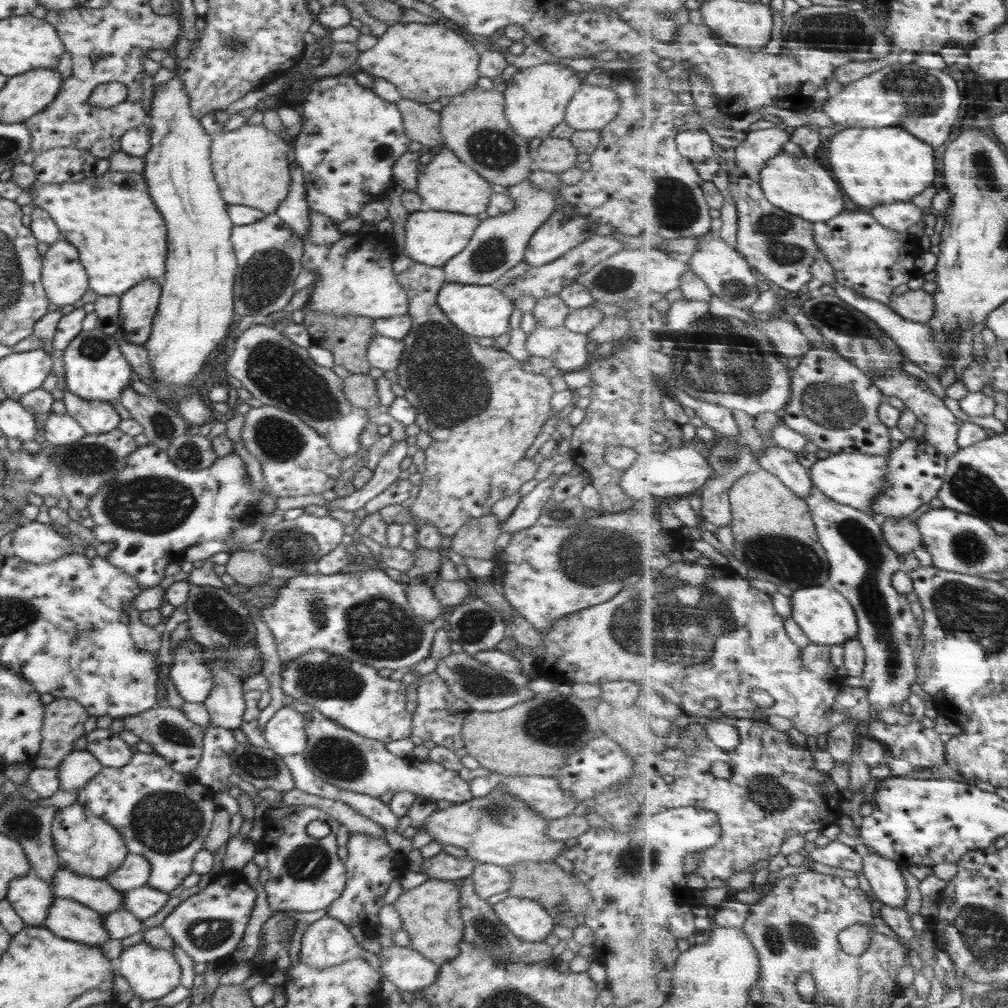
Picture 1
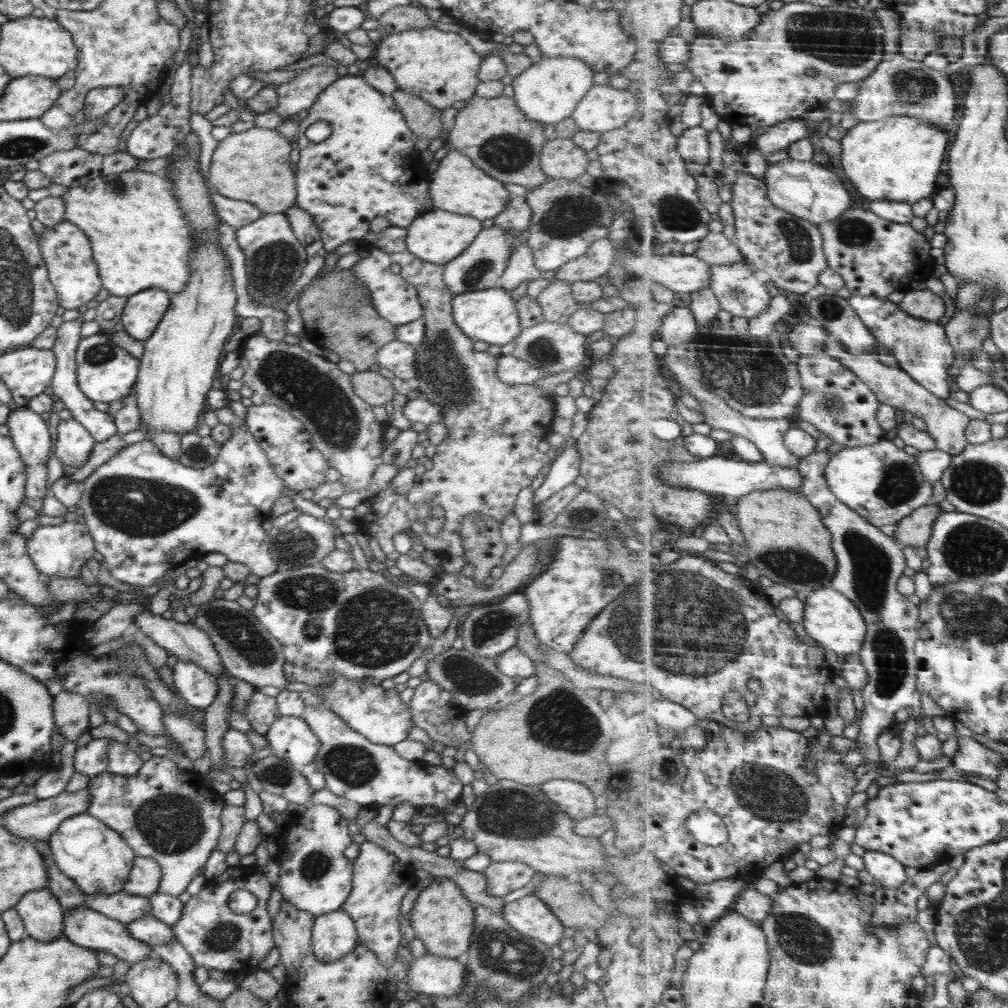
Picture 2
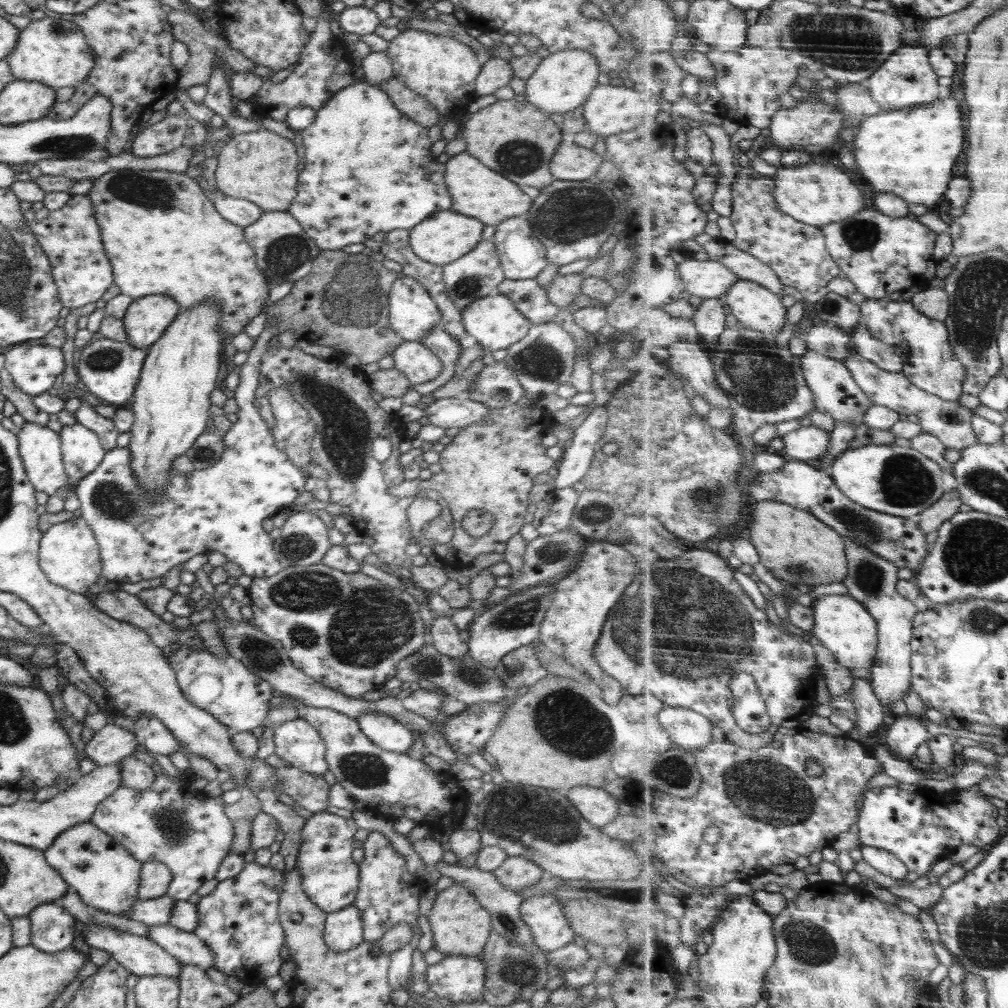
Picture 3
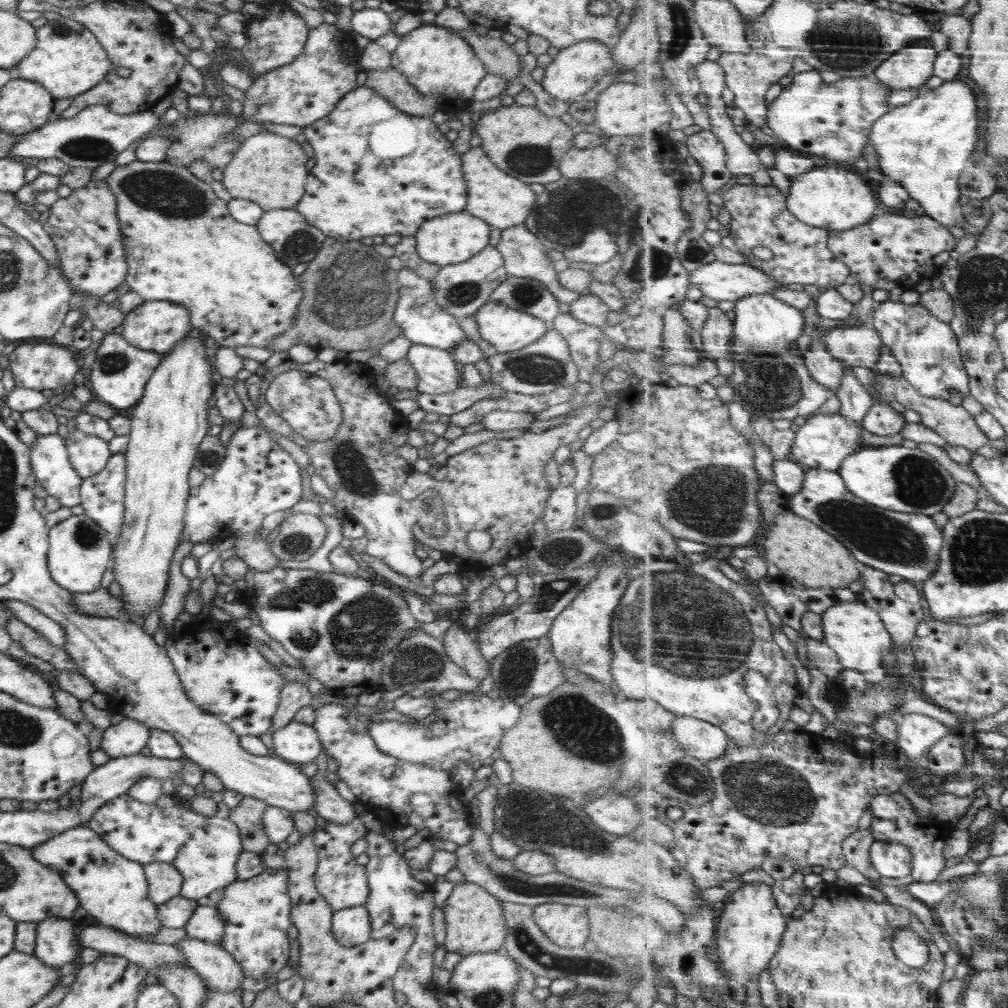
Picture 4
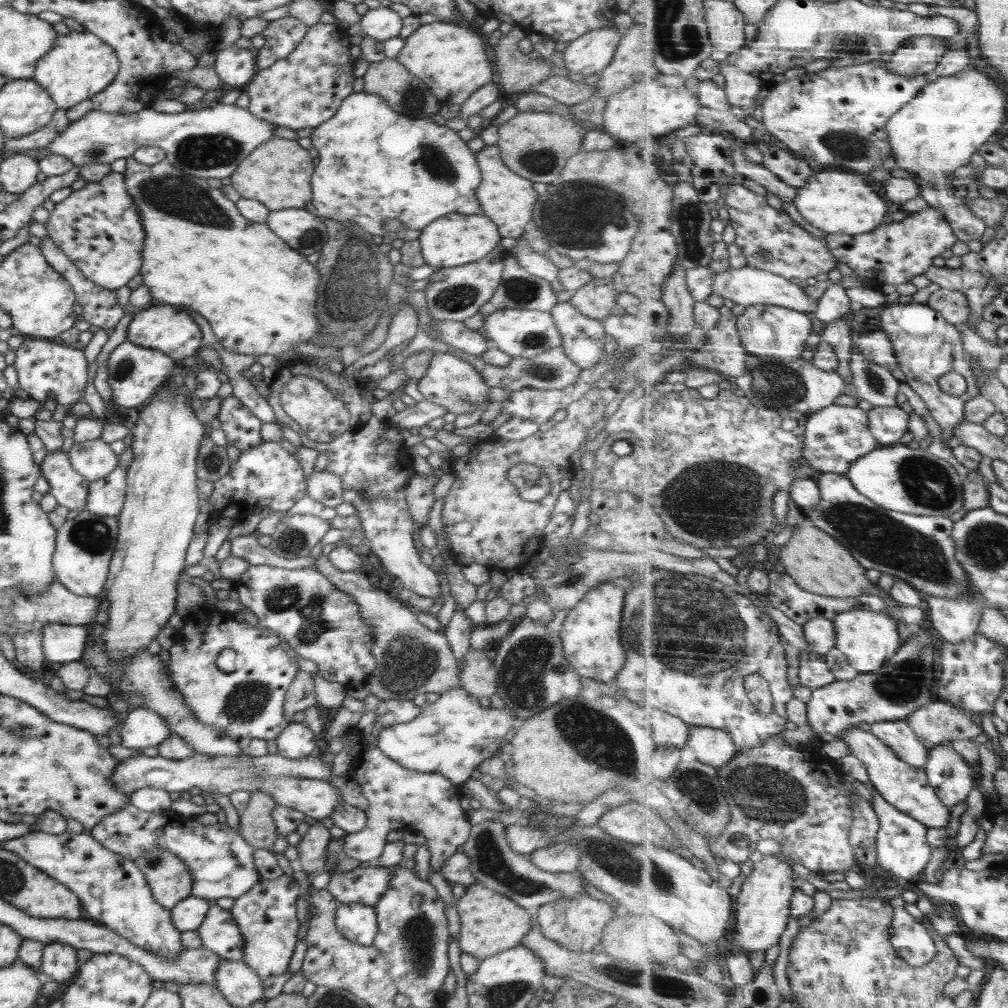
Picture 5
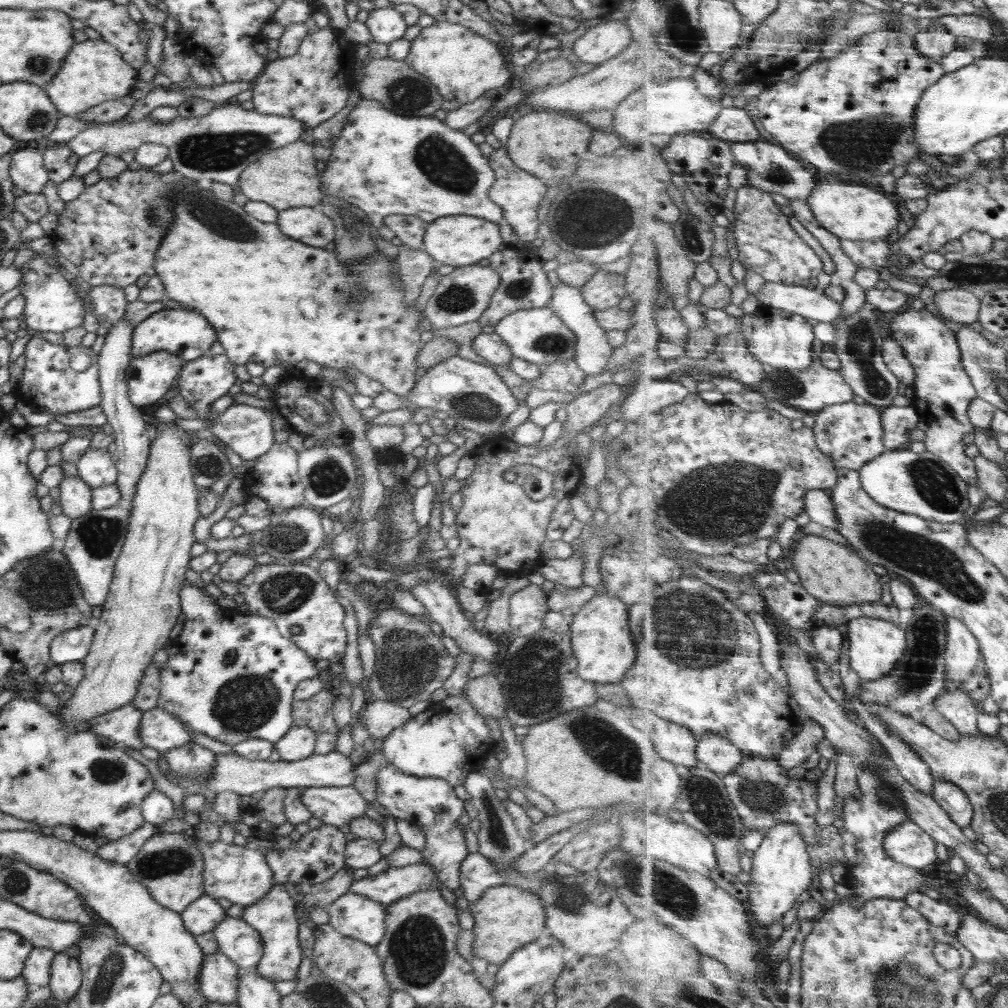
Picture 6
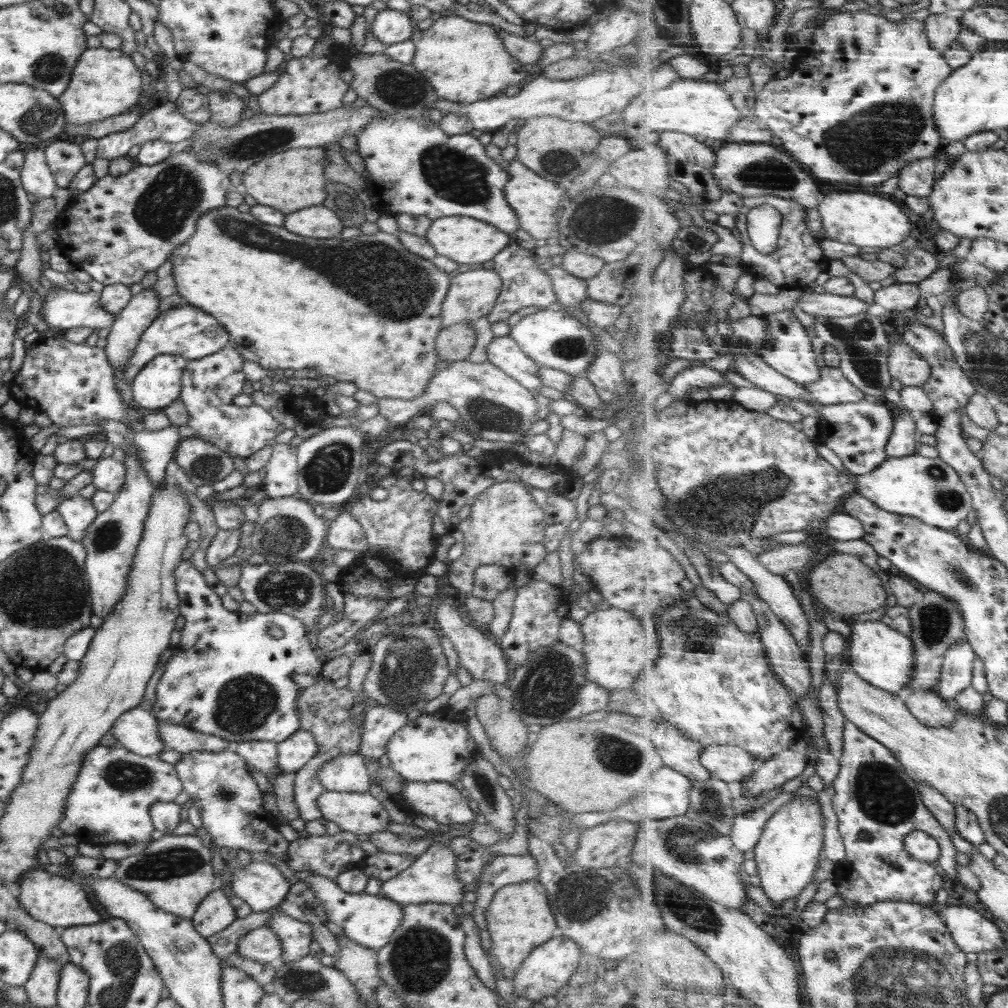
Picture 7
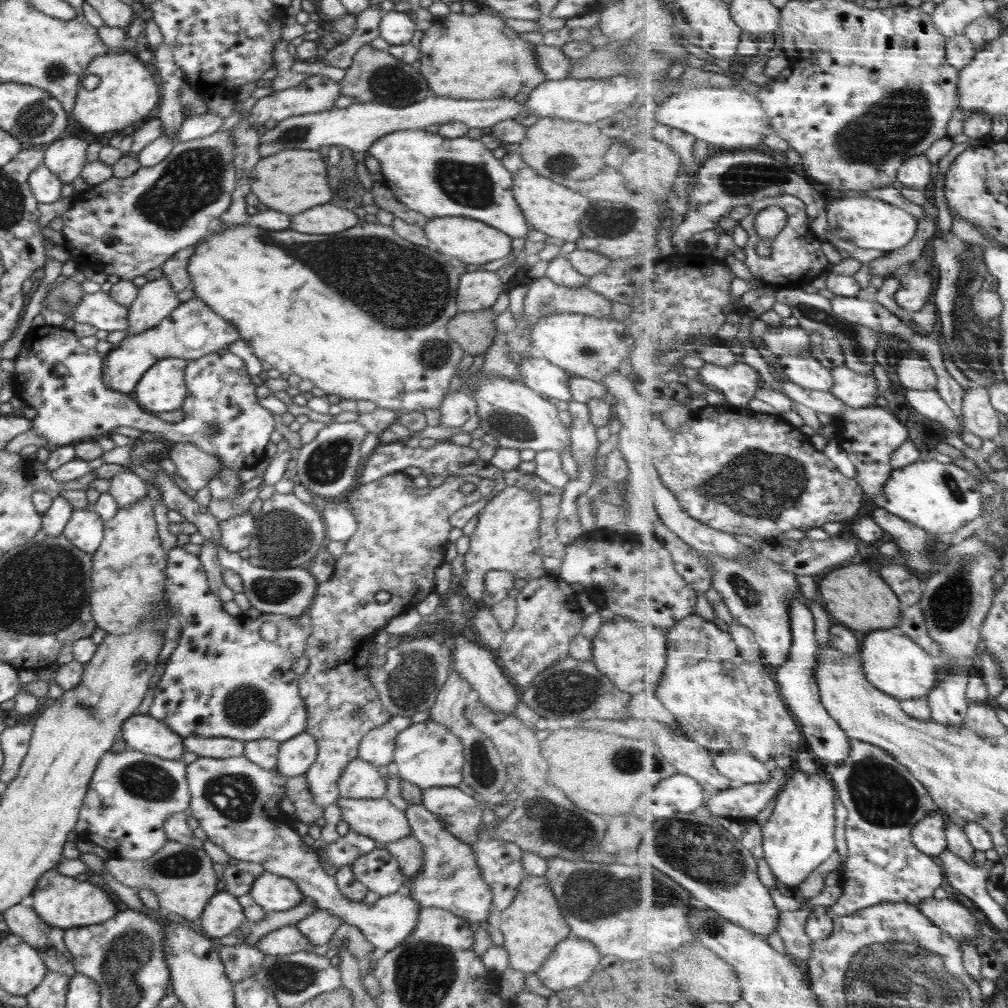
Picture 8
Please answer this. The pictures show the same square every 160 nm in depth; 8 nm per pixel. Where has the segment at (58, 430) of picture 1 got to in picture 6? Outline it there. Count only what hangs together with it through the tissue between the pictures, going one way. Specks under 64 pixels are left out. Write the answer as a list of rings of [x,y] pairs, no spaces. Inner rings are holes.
[[[90,446],[75,462],[81,479],[91,487],[99,487],[117,482],[117,468],[113,454],[107,449]]]

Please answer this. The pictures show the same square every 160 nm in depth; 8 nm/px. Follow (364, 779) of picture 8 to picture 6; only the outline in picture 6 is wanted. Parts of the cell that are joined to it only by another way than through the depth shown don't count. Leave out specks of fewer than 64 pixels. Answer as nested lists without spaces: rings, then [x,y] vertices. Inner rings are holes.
[[[334,750],[328,754],[311,754],[308,758],[288,762],[279,759],[275,762],[253,761],[238,753],[217,754],[216,766],[207,780],[207,787],[212,792],[232,791],[242,795],[261,795],[269,788],[308,788],[308,787],[343,787],[353,786],[355,766],[344,754]]]

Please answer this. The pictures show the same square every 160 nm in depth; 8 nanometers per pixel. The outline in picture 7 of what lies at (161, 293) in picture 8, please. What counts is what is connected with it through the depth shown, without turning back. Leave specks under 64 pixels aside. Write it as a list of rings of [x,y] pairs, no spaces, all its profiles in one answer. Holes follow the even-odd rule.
[[[144,288],[127,302],[127,305],[115,316],[112,323],[110,333],[106,337],[107,344],[103,348],[108,357],[108,363],[113,368],[113,377],[116,390],[121,394],[123,402],[132,403],[133,394],[131,391],[131,383],[125,379],[126,367],[128,360],[134,353],[135,346],[138,344],[142,333],[152,324],[152,321],[160,314],[158,306],[160,306],[160,299],[162,296],[152,288]]]

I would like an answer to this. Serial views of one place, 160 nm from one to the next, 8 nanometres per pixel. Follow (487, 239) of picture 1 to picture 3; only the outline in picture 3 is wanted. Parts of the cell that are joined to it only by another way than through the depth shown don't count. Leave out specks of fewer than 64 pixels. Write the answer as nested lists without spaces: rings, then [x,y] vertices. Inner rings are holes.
[[[481,240],[469,253],[445,265],[443,279],[448,298],[460,312],[476,299],[497,295],[498,285],[505,279],[505,274],[493,241]]]

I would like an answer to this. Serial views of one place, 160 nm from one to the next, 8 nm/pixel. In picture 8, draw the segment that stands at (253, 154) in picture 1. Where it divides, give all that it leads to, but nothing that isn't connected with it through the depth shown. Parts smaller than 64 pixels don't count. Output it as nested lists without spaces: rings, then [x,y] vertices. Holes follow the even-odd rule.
[[[285,149],[256,163],[248,175],[248,184],[251,193],[256,194],[262,204],[292,216],[312,206],[326,204],[332,198],[324,170],[326,165],[314,150]]]

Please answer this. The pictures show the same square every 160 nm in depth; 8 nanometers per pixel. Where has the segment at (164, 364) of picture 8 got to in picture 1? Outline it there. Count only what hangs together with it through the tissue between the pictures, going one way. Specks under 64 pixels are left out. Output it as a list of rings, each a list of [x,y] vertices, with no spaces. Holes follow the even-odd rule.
[[[82,329],[65,348],[64,365],[67,389],[88,400],[118,402],[122,390],[132,378],[130,364],[124,359],[119,347],[119,335],[104,334],[100,329]]]

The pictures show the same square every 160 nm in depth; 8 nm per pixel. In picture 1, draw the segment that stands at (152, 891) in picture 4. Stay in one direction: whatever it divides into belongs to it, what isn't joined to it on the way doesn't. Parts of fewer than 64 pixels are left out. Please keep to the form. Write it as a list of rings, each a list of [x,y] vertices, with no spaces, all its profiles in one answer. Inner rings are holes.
[[[128,853],[124,862],[107,876],[107,881],[112,888],[123,892],[147,886],[150,873],[151,866],[147,858]]]

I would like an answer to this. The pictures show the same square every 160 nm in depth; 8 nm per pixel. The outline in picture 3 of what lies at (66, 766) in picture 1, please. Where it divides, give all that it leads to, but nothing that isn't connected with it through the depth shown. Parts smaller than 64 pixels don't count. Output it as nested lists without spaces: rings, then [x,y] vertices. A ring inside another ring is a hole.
[[[111,721],[95,731],[82,752],[97,766],[108,766],[129,757],[136,750],[136,746],[138,742],[133,731],[122,729]]]

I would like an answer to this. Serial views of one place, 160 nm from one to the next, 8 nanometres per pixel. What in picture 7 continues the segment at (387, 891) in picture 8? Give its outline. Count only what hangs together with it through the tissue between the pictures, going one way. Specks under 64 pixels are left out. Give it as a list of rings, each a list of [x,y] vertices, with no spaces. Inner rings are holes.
[[[379,851],[374,855],[367,855],[361,860],[360,870],[369,879],[378,878],[382,882],[387,881],[393,876],[399,875],[406,870],[415,858],[409,854],[396,854]]]

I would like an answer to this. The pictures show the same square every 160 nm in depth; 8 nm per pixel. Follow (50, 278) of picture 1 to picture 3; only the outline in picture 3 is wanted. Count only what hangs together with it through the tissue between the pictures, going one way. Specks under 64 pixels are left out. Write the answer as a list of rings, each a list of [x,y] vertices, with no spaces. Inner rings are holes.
[[[88,194],[71,195],[64,207],[50,212],[42,222],[31,225],[33,235],[50,261],[65,312],[100,300],[114,280],[94,210]]]

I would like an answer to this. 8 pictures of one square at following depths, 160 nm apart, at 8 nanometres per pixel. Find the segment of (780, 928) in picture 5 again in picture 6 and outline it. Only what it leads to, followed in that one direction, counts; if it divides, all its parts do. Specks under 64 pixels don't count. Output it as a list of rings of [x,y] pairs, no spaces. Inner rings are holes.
[[[781,822],[766,835],[762,847],[754,852],[752,881],[747,884],[750,892],[747,903],[754,913],[756,924],[768,929],[774,922],[782,920],[784,914],[796,906],[796,900],[812,888],[810,884],[816,870],[812,866],[811,846],[804,840],[798,824]]]

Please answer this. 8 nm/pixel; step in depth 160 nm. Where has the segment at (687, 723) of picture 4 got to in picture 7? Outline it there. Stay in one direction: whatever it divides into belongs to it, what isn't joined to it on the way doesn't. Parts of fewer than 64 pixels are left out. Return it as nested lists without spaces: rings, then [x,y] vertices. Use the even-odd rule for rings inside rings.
[[[711,744],[704,749],[701,761],[716,777],[726,782],[742,781],[744,777],[753,776],[754,756],[738,745]]]

